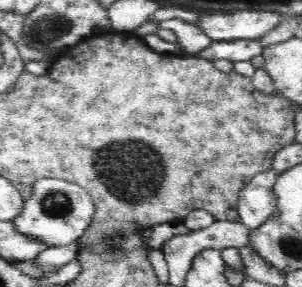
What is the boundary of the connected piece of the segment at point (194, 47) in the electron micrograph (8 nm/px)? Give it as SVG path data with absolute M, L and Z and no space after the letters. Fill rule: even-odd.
M173 18L159 23L159 28L173 30L177 35L178 48L182 48L187 56L203 54L207 46L211 46L211 40L208 36L202 34L194 24Z

